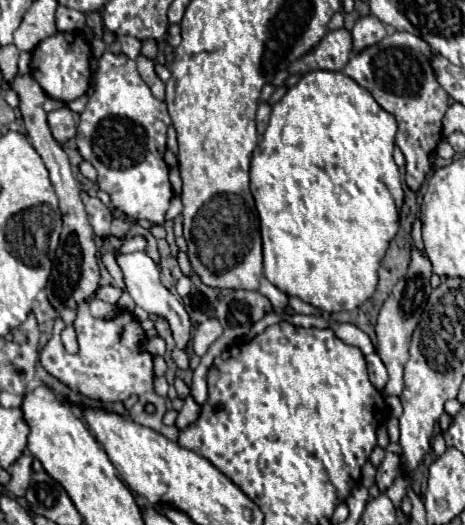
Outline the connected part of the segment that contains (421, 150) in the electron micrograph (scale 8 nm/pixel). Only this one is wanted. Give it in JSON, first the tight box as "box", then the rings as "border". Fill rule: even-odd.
{"box":[344,32,448,190],"border":[[[392,32],[392,36],[382,42],[364,48],[362,52],[352,54],[348,60],[344,74],[352,76],[360,86],[368,88],[376,102],[398,120],[396,146],[406,156],[406,184],[412,190],[420,190],[424,178],[430,170],[428,156],[436,150],[442,140],[442,118],[448,110],[448,94],[438,84],[434,68],[432,68],[432,50],[426,40],[410,32]],[[392,48],[392,52],[384,52]]]}

